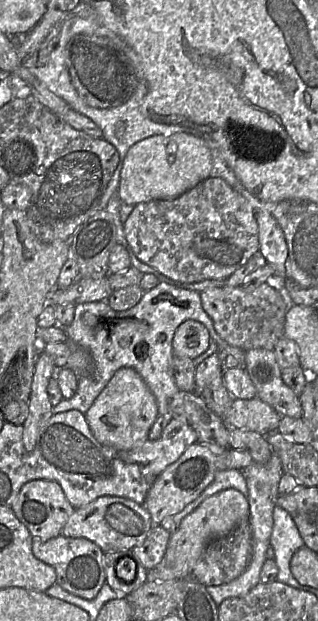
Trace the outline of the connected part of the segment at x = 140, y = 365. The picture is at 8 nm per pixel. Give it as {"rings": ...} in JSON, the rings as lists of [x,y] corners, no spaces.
{"rings":[[[160,282],[155,288],[144,291],[139,303],[126,311],[113,310],[106,300],[75,305],[74,319],[63,329],[72,342],[89,351],[95,371],[92,376],[79,378],[74,396],[63,398],[53,406],[53,413],[78,410],[85,414],[118,370],[132,368],[154,394],[159,414],[172,418],[169,403],[179,391],[173,373],[173,337],[179,325],[186,320],[196,320],[205,325],[219,349],[226,349],[235,355],[242,366],[245,351],[229,345],[218,335],[212,319],[202,307],[199,292]]]}

